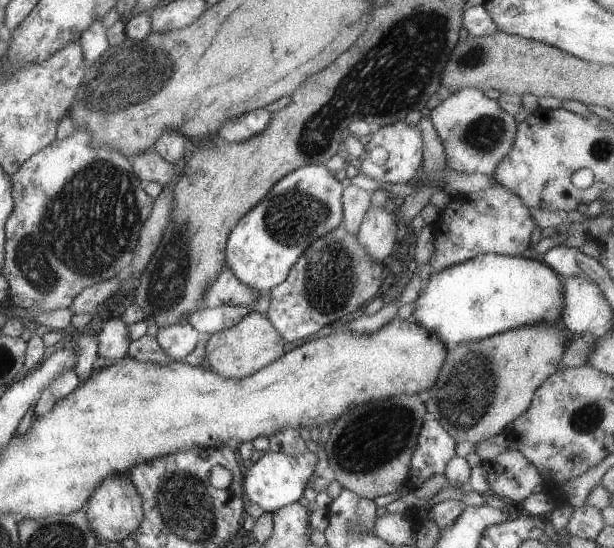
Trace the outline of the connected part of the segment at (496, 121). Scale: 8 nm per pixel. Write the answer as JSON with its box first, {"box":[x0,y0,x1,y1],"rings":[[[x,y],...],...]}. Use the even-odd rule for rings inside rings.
{"box":[427,88,517,177],"rings":[[[477,88],[454,91],[427,113],[442,141],[446,168],[452,171],[491,177],[497,162],[501,162],[513,146],[517,128],[514,116],[501,110],[497,101],[487,98]]]}

